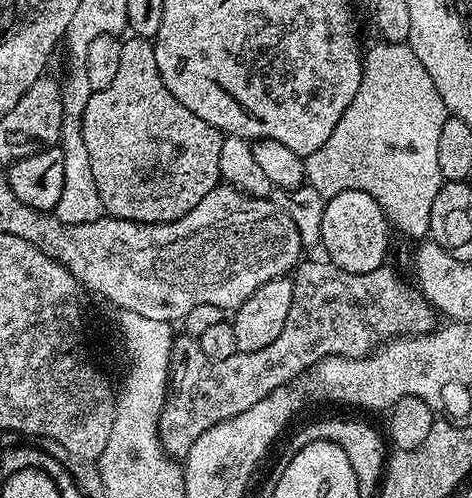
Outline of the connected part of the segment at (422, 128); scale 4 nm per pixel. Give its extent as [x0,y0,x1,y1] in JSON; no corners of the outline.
[305,40,448,240]

